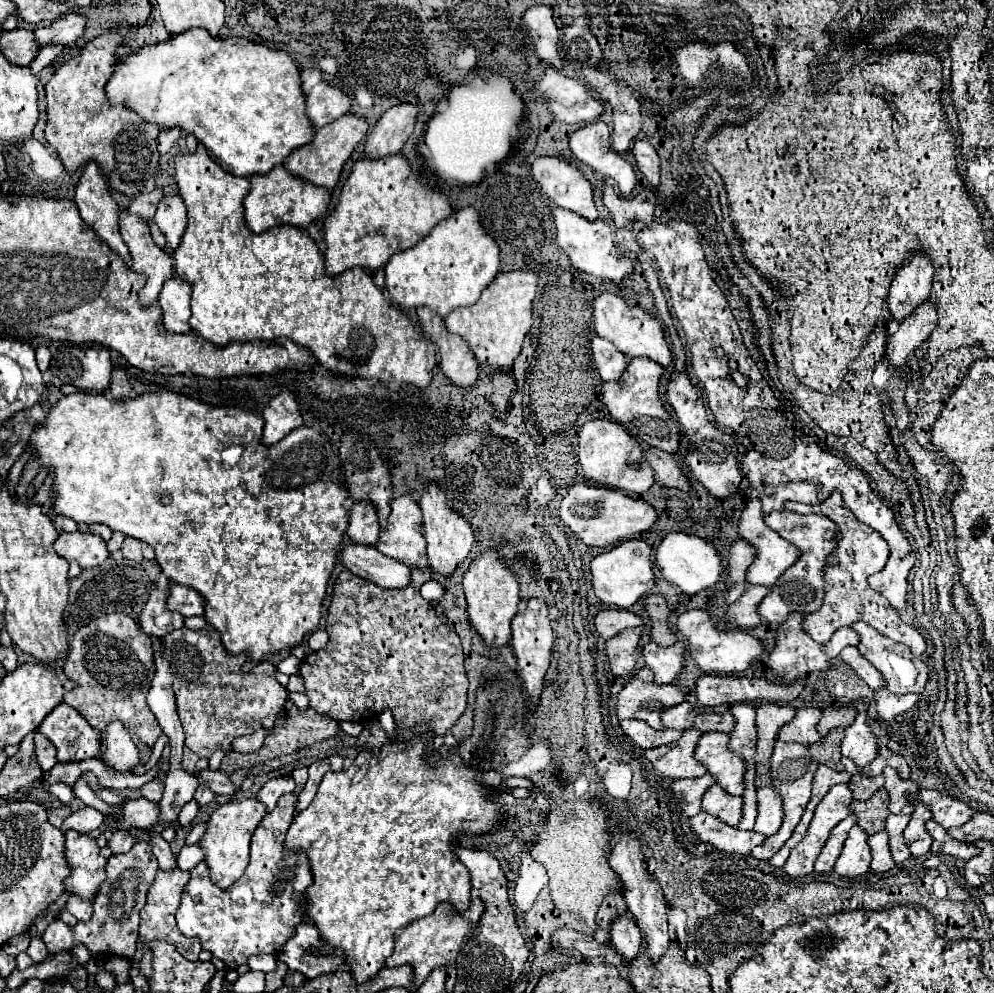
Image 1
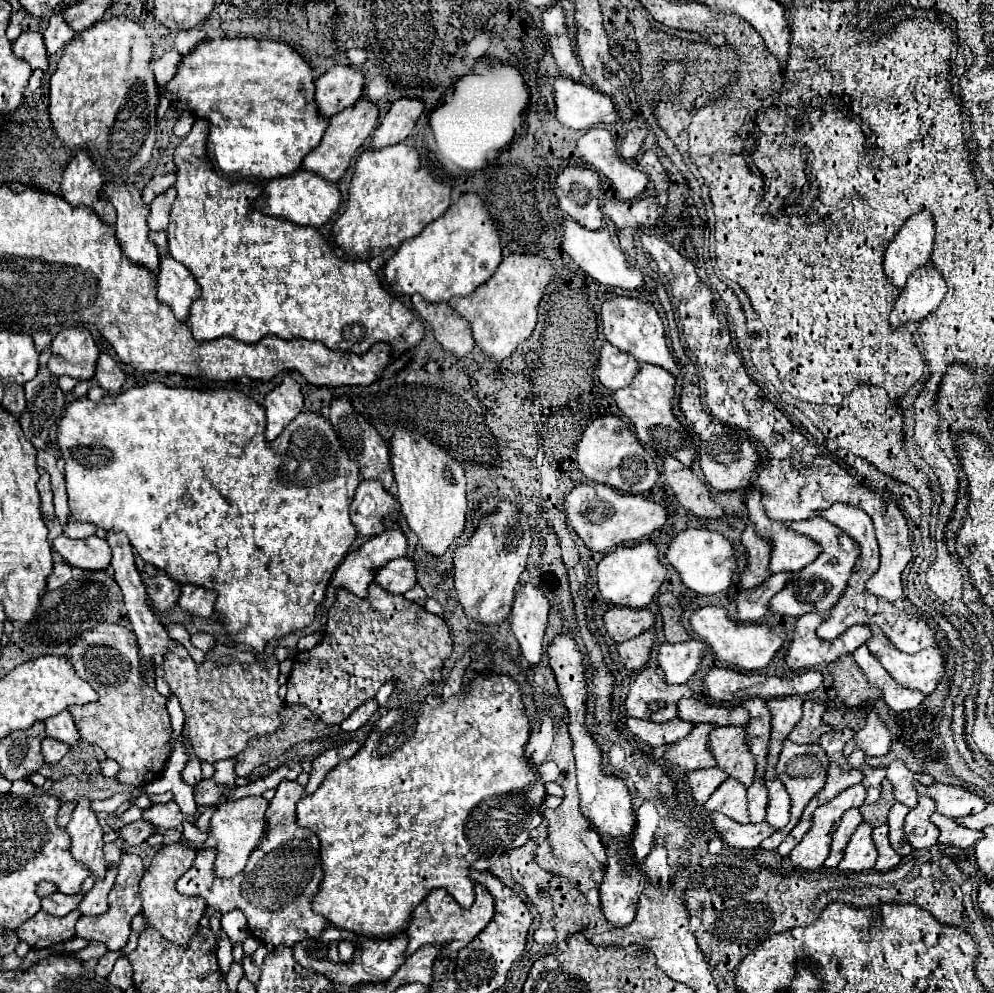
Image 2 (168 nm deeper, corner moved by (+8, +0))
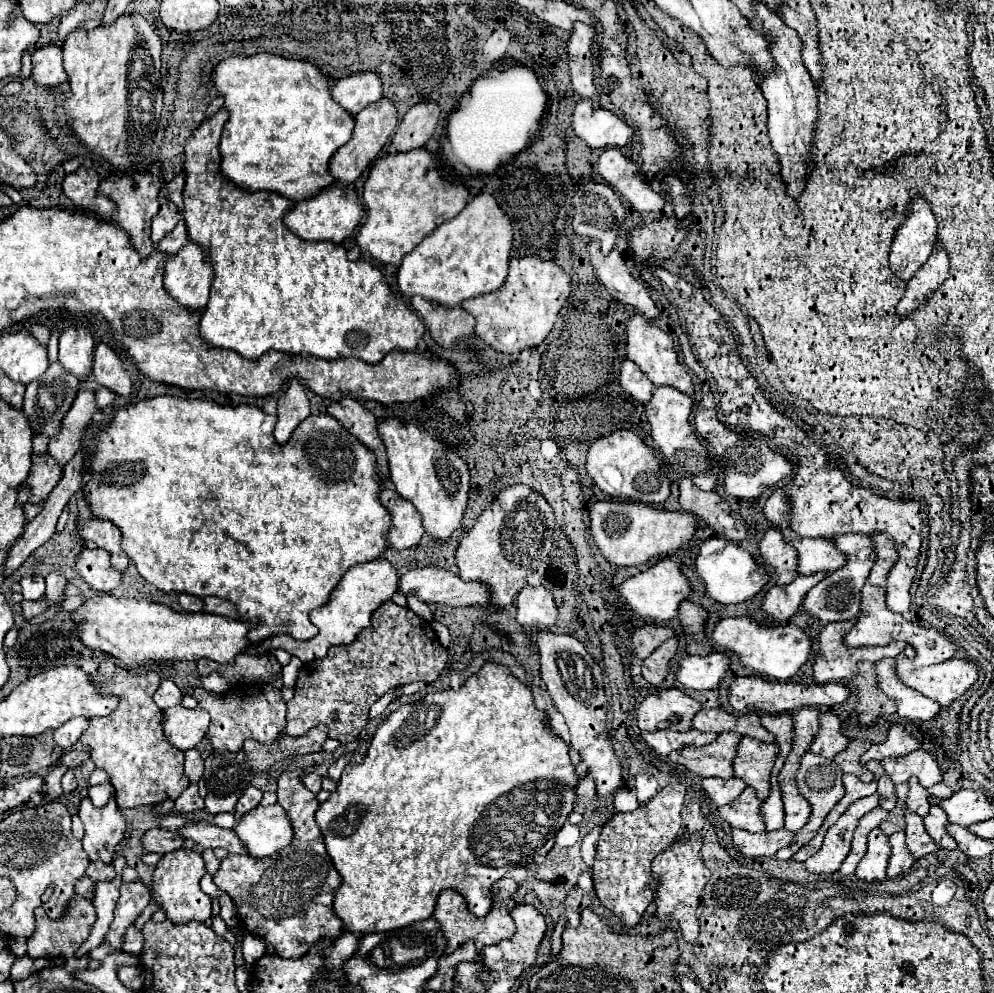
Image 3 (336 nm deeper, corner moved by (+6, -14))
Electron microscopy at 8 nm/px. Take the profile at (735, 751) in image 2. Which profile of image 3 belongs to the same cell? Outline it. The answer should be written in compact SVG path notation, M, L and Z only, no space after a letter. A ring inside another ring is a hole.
M744 736L738 742L738 750L732 762L734 776L744 780L760 800L768 796L770 770L776 758L776 744L764 744L760 740Z

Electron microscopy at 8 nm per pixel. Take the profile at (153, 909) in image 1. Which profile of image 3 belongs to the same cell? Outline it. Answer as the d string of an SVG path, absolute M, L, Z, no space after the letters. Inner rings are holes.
M188 848L168 852L160 858L152 878L152 900L166 914L172 924L188 924L192 920L206 922L212 916L212 900L200 890L200 878L206 874L204 860L198 852Z

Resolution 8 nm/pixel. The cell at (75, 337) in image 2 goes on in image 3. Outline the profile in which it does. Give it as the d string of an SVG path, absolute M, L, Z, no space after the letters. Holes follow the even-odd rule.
M68 328L60 334L60 356L58 362L68 374L74 374L78 380L86 380L92 372L92 360L94 360L94 340L92 334L84 328Z

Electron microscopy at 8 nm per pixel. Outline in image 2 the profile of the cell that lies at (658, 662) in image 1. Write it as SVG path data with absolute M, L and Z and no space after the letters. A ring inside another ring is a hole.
M688 640L680 644L662 644L658 652L658 664L666 674L670 684L686 684L700 668L706 654L706 644L702 640Z

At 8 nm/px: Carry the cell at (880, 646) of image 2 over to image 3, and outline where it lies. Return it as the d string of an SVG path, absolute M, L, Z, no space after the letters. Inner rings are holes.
M906 646L896 658L896 676L912 690L928 696L930 700L938 702L940 706L948 706L952 700L960 698L974 682L976 682L976 666L968 660L962 660L962 658L950 658L950 660L944 660L940 664L934 664L934 666L922 666L922 668L916 668L912 664L912 646Z

